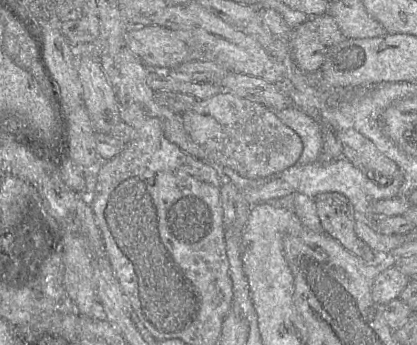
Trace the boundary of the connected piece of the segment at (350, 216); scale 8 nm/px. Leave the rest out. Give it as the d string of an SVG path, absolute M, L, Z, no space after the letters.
M327 192L318 194L313 200L326 234L365 262L376 262L377 253L359 239L355 233L354 228L358 215L344 195Z

